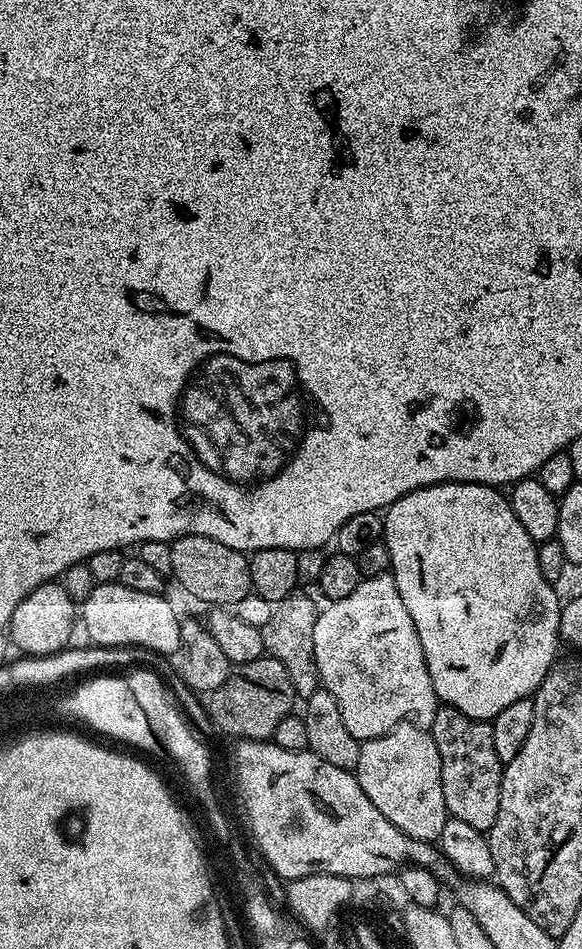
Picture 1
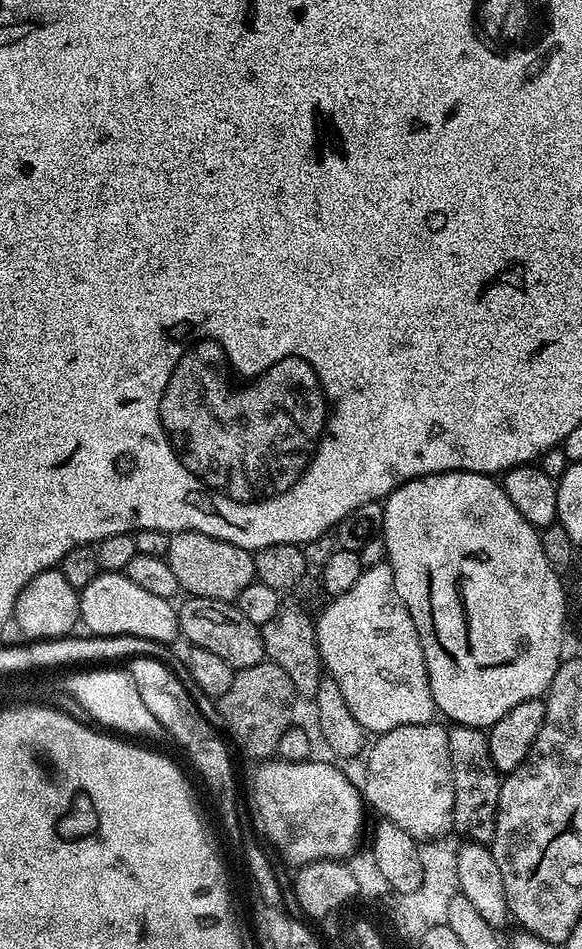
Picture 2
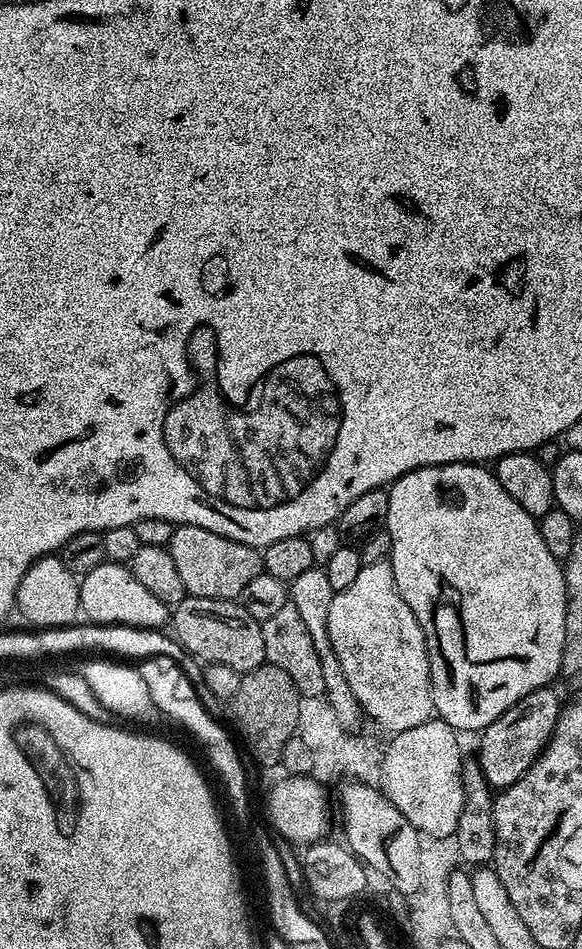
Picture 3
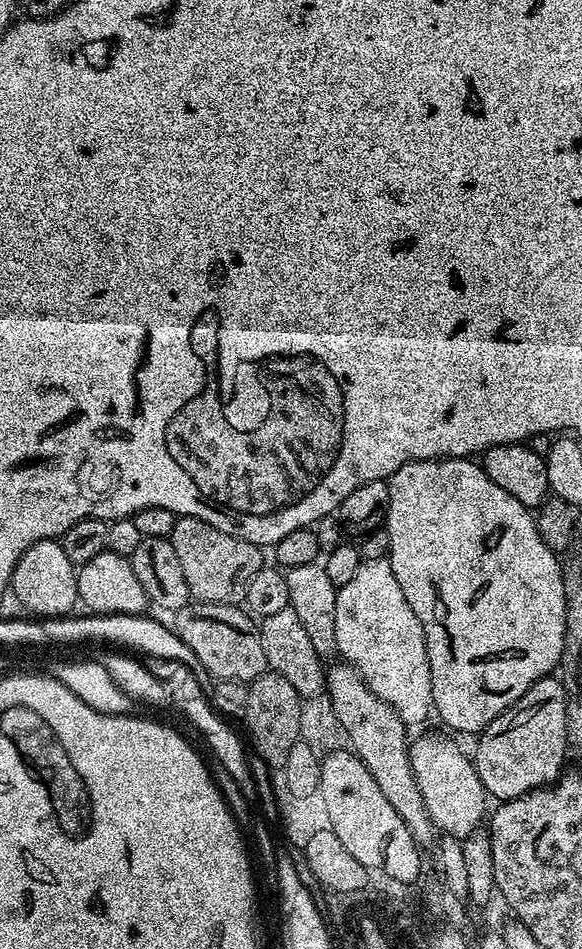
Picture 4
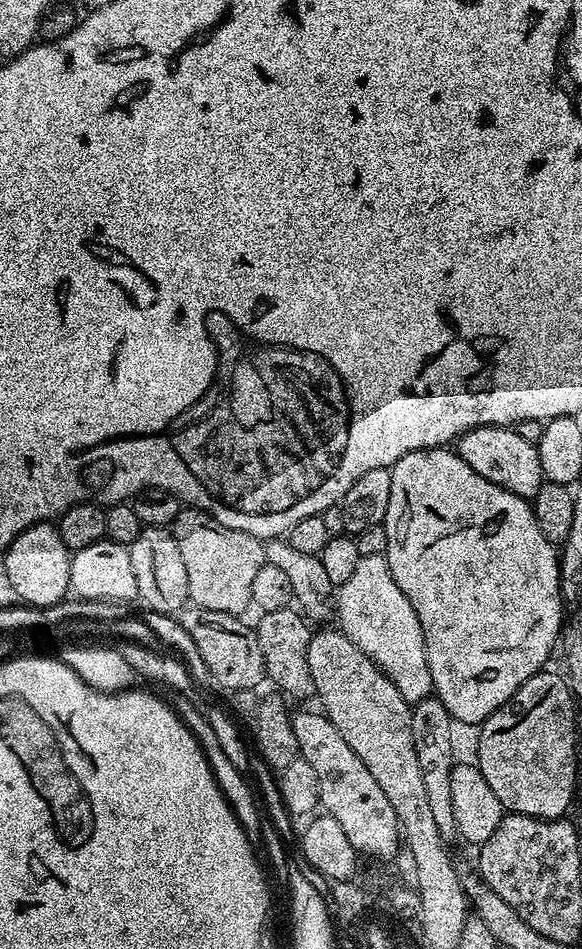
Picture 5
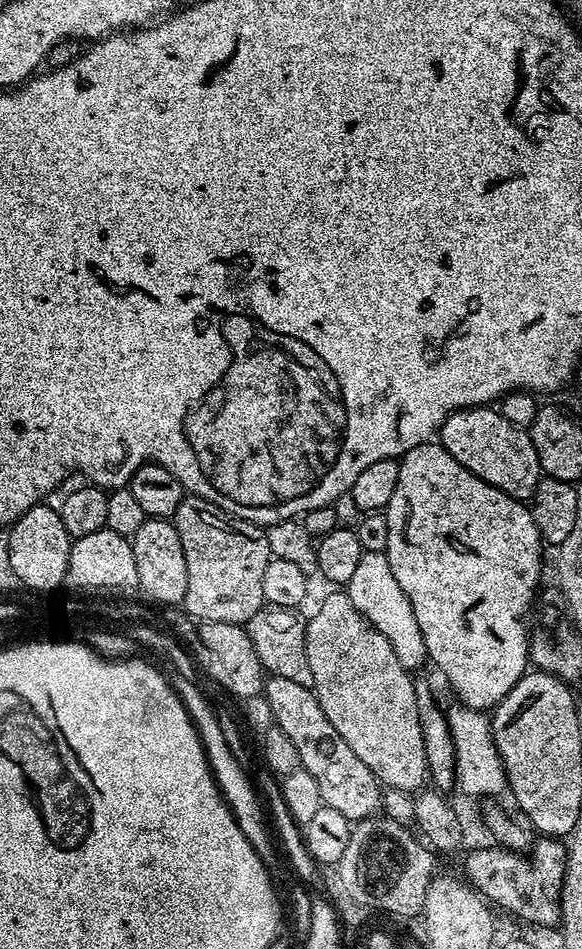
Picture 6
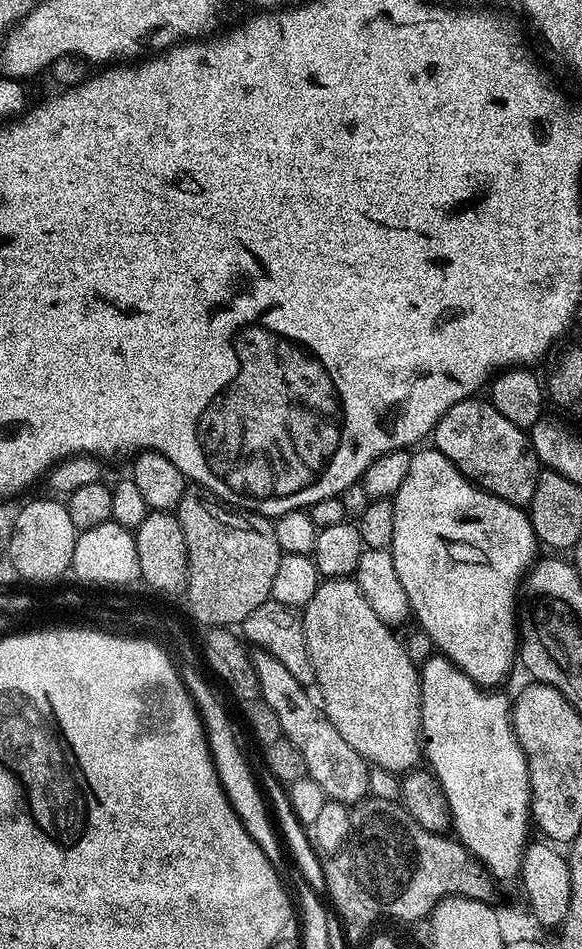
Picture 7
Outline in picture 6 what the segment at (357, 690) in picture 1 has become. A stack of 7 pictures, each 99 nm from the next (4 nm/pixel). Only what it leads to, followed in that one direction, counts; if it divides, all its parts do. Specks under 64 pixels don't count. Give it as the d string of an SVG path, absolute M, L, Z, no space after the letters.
M364 552L362 558L358 558L358 567L350 577L346 593L354 609L368 620L374 630L389 640L402 666L415 670L426 664L428 651L422 629L414 618L414 606L410 606L410 598L406 598L402 586L398 586L398 581L394 579L387 552Z

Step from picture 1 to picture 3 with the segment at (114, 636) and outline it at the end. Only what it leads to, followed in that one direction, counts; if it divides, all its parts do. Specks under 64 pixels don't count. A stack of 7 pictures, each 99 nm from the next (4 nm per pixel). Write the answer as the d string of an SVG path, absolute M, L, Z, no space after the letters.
M105 562L90 570L80 580L80 610L85 621L94 624L125 624L131 628L155 628L167 625L170 620L169 605L158 602L132 576L131 567Z

